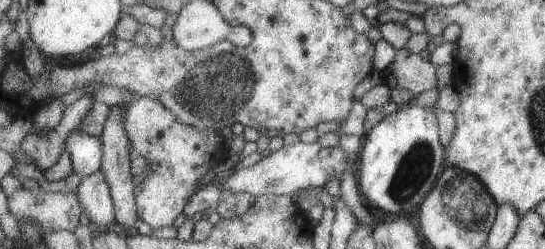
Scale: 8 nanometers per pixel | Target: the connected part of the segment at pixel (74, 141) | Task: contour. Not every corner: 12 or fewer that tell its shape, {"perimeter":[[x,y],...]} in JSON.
{"perimeter":[[75,130],[65,142],[73,169],[90,177],[103,165],[103,139]]}

